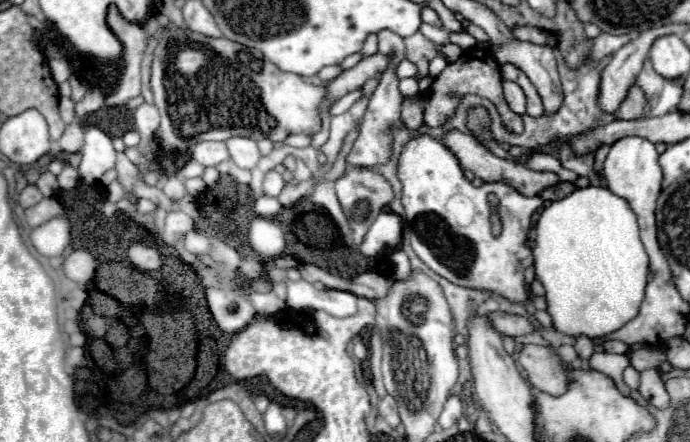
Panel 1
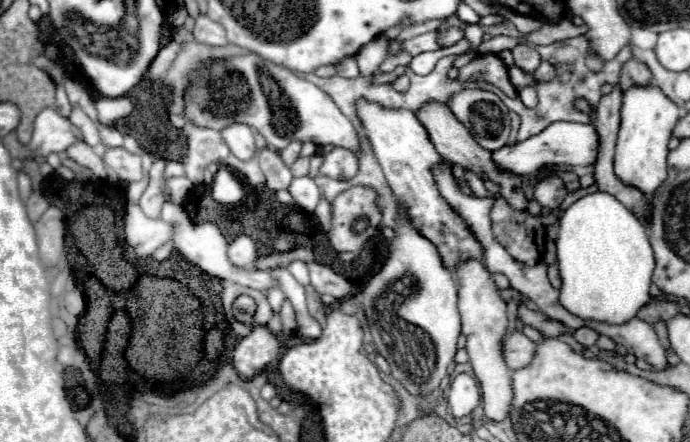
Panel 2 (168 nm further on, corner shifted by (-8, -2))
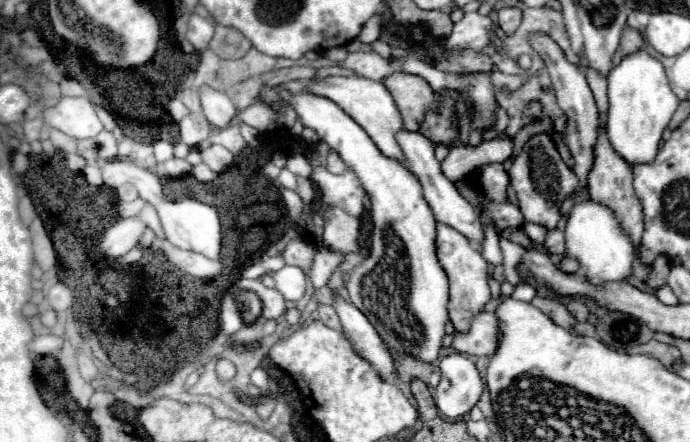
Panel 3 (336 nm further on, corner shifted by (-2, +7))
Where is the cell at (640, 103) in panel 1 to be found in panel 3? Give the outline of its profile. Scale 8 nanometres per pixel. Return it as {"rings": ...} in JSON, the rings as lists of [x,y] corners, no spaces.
{"rings":[[[626,28],[626,30],[624,30],[624,34],[622,34],[622,40],[620,40],[620,46],[618,46],[616,54],[614,54],[612,64],[614,64],[614,66],[618,66],[622,58],[626,58],[626,56],[630,56],[630,54],[634,54],[634,52],[642,50],[642,48],[644,48],[644,40],[642,40],[642,36],[640,36],[636,30]]]}

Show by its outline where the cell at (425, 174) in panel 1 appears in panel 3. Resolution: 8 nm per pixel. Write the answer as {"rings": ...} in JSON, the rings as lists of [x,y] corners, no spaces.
{"rings":[[[330,76],[312,82],[306,90],[336,102],[354,122],[358,122],[364,128],[364,132],[372,138],[372,142],[384,156],[394,158],[400,164],[406,164],[404,152],[396,142],[396,134],[404,130],[404,122],[400,118],[400,112],[396,110],[396,102],[392,102],[392,94],[388,94],[388,88],[382,82],[368,82],[366,78],[356,78],[356,76]]]}

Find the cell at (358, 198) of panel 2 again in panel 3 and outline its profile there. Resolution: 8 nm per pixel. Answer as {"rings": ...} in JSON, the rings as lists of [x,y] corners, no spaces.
{"rings":[[[328,208],[324,212],[324,242],[330,250],[356,252],[358,250],[360,220],[342,208]]]}

